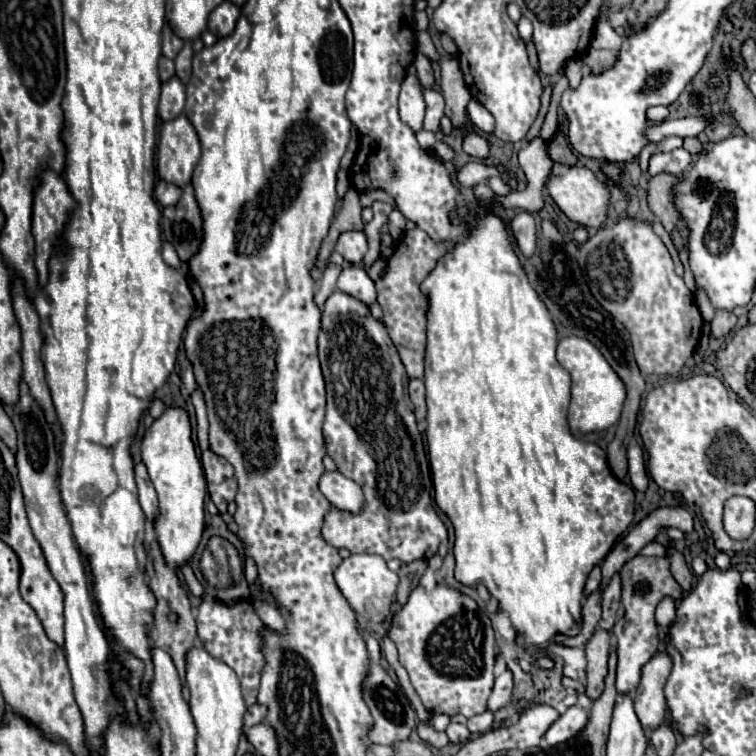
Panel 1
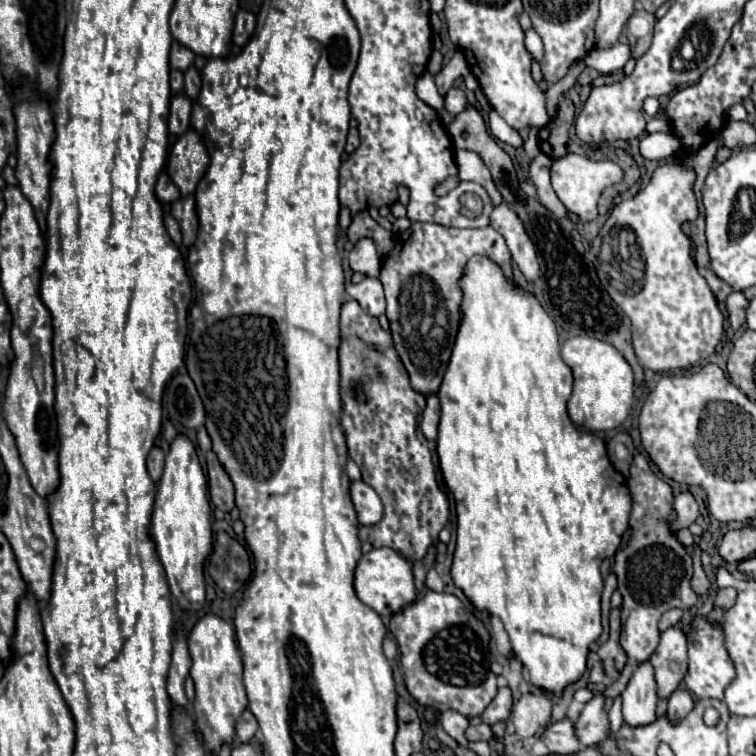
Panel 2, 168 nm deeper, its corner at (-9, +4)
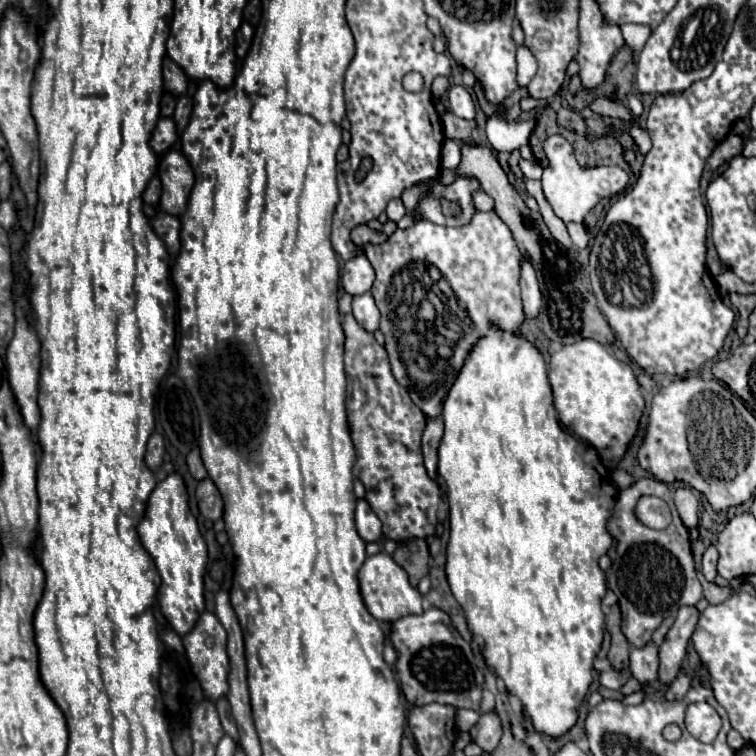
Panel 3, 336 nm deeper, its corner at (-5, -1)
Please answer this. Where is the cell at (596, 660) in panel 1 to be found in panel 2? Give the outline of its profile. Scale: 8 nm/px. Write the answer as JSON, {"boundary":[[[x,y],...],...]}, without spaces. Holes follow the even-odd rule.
{"boundary":[[[611,609],[609,625],[611,625],[609,639],[607,639],[603,645],[599,645],[597,655],[599,655],[601,661],[603,661],[605,675],[607,675],[611,681],[615,681],[615,679],[619,677],[623,665],[627,663],[627,655],[625,655],[625,651],[621,651],[621,645],[619,645],[621,621],[619,621],[619,611],[617,611],[617,609]]]}

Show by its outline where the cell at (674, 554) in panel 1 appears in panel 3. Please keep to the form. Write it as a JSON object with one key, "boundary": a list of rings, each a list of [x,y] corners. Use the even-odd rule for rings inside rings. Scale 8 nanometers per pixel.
{"boundary":[[[699,572],[699,580],[703,584],[703,594],[705,594],[705,598],[707,598],[709,604],[721,604],[723,600],[727,600],[733,594],[733,590],[729,586],[723,586],[721,588],[721,586],[717,586],[713,582],[707,582],[701,572]]]}

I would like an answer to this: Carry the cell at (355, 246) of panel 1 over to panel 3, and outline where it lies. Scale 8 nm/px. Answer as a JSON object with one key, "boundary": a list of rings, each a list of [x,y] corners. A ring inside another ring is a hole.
{"boundary":[[[357,256],[345,262],[343,274],[341,274],[341,286],[347,294],[359,296],[359,294],[369,292],[373,280],[375,280],[375,272],[365,256]]]}

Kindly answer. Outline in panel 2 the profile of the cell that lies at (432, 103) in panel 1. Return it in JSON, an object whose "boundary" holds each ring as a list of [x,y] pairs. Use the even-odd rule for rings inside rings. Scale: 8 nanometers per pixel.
{"boundary":[[[449,89],[447,95],[445,95],[445,109],[451,113],[451,115],[457,115],[461,113],[463,109],[467,107],[467,97],[461,89]]]}

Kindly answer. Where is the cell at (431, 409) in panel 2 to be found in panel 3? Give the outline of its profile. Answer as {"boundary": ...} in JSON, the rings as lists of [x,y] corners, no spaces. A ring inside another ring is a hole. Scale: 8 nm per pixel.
{"boundary":[[[427,420],[425,432],[423,432],[423,456],[425,456],[425,468],[427,474],[435,480],[437,474],[437,448],[443,438],[443,422],[437,420]]]}

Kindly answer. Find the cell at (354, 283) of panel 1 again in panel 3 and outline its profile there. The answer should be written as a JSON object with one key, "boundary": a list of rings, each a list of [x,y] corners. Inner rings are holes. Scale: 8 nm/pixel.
{"boundary":[[[371,292],[353,296],[353,316],[367,332],[375,332],[379,328],[379,312]]]}

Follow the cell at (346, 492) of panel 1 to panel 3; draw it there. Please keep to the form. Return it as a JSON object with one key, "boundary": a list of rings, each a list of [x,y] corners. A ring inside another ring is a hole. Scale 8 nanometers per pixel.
{"boundary":[[[357,500],[355,510],[355,524],[357,532],[365,542],[377,542],[381,538],[381,520],[375,516],[375,512],[369,508],[365,500]]]}

